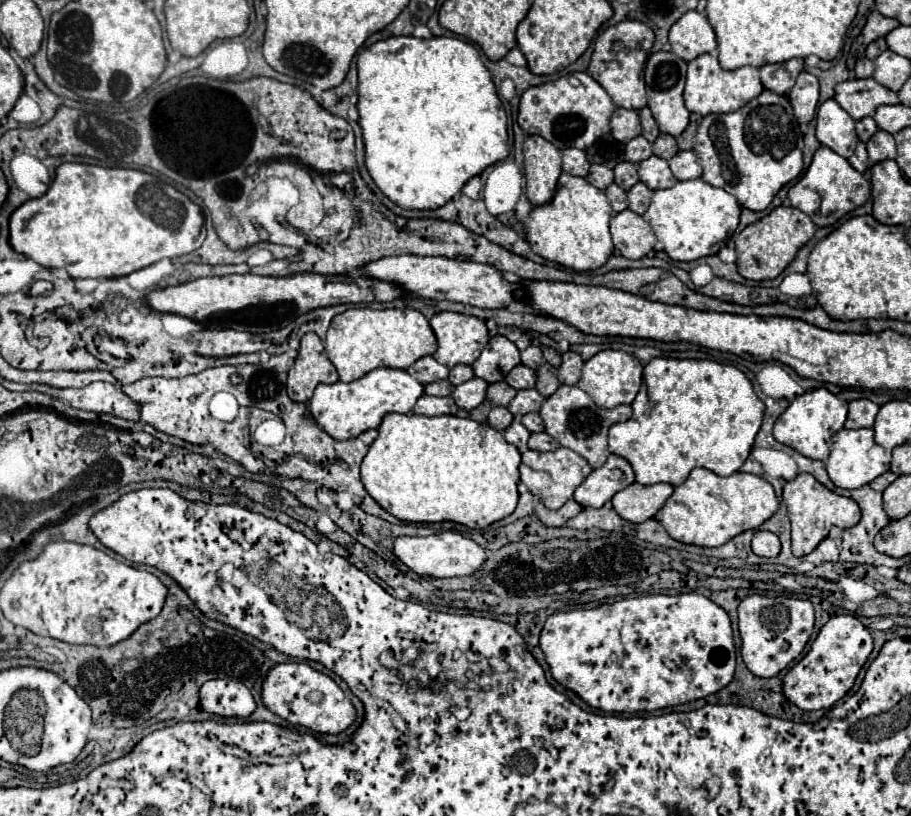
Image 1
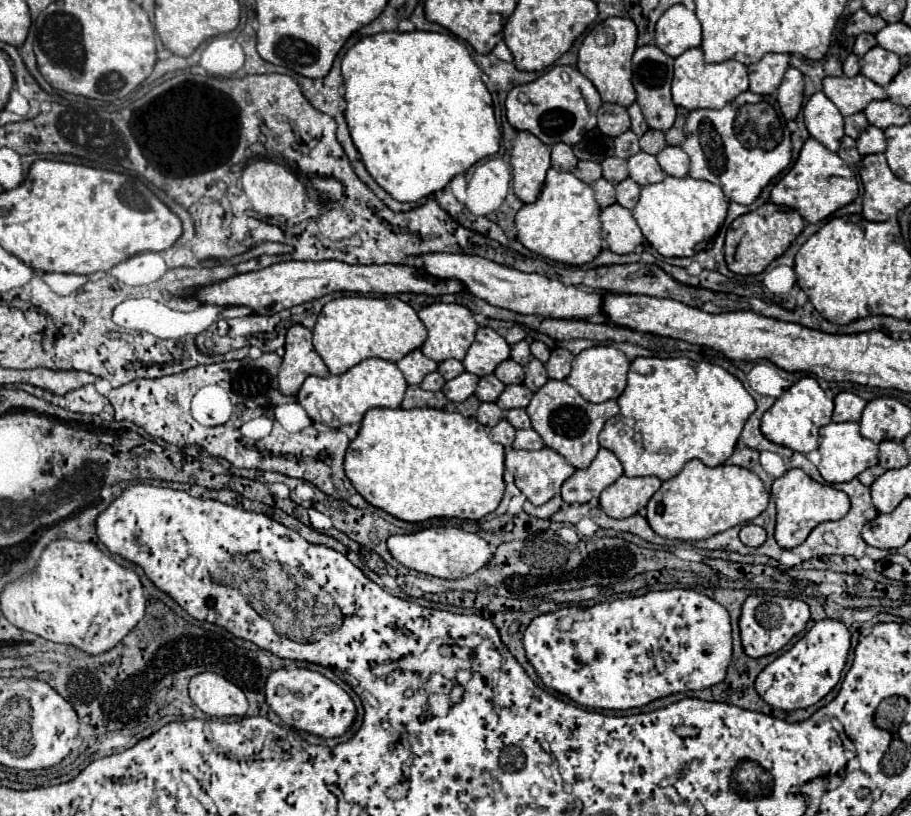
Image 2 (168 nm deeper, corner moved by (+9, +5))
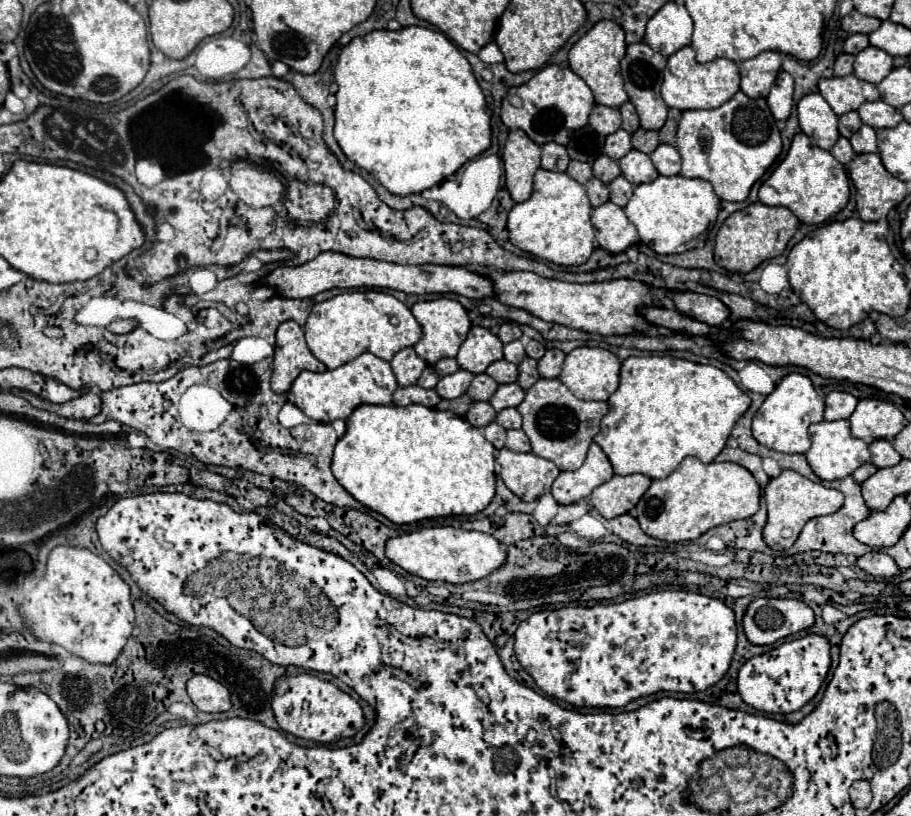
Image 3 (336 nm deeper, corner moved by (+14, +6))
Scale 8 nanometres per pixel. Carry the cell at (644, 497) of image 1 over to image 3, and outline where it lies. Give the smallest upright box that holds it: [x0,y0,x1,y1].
[591,474,651,518]

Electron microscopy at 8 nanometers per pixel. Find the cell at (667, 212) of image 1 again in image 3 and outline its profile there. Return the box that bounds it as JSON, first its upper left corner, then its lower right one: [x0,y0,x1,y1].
[625,176,719,254]

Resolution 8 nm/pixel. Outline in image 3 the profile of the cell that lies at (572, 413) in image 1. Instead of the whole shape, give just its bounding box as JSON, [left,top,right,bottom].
[517,378,609,470]

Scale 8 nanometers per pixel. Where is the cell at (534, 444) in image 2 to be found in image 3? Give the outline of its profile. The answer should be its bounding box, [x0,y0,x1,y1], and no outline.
[507,430,531,452]

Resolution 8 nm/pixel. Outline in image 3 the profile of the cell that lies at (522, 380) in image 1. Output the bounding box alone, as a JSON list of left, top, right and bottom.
[485,360,517,384]

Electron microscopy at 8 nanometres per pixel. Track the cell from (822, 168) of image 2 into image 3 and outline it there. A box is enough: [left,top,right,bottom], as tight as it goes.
[759,134,851,224]

